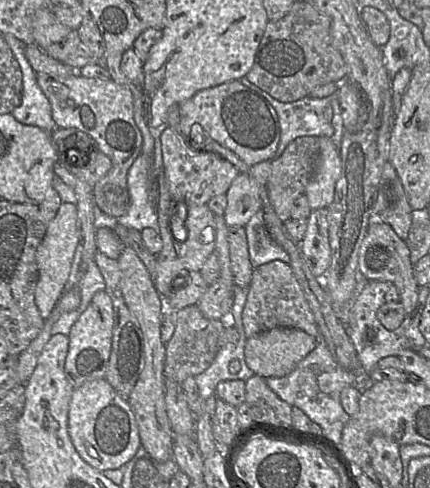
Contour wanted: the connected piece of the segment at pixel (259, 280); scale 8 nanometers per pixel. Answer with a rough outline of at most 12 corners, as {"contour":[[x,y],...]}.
{"contour":[[291,265],[254,269],[241,313],[247,339],[294,327],[322,339]]}

